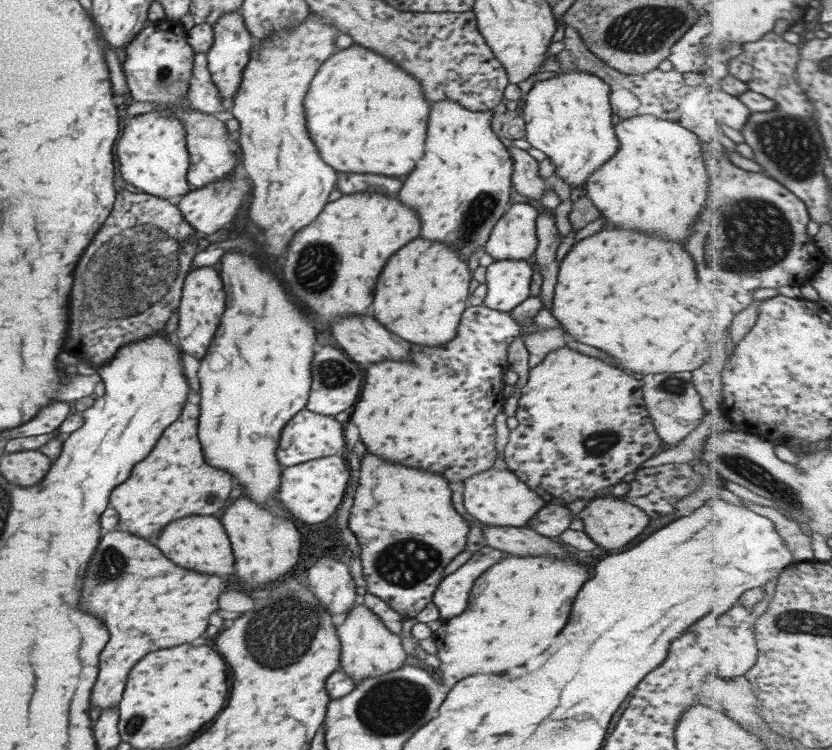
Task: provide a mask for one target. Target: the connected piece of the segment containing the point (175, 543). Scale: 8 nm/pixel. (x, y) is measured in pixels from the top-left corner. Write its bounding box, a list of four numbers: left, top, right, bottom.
[157,515,234,576]

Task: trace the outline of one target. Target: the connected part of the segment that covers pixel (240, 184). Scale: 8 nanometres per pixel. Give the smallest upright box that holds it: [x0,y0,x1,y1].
[177,163,251,238]

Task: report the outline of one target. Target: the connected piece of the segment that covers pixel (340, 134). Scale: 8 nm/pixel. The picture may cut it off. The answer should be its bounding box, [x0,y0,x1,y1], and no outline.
[303,44,427,176]

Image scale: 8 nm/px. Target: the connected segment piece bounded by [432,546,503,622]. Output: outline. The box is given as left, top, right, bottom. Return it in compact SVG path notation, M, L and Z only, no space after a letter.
M485 546L475 551L475 554L459 566L455 572L445 576L432 594L432 602L437 607L439 618L445 622L445 618L453 618L461 614L467 606L469 590L479 574L483 574L491 564L495 564L501 556L501 552Z

